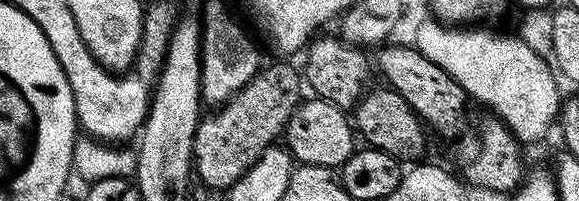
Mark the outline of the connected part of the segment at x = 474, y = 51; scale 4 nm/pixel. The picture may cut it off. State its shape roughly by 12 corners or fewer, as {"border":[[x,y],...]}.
{"border":[[418,26],[414,47],[519,143],[562,107],[549,61],[519,35]]}

